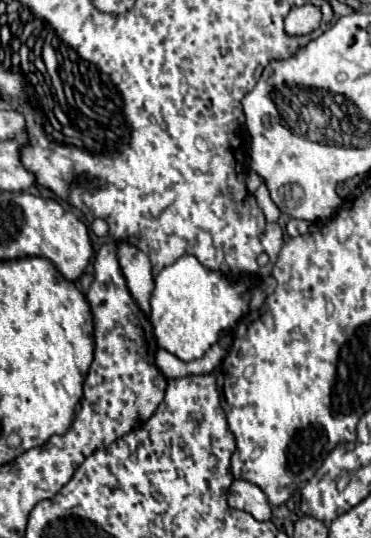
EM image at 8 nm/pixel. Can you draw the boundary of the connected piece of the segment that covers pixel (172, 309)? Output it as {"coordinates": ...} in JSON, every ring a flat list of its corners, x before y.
{"coordinates":[[184,255,158,273,150,305,150,321,158,345,182,361,194,361,204,357,248,313,250,281,244,275,230,279,220,271,204,267,200,261,188,261,188,255]]}

